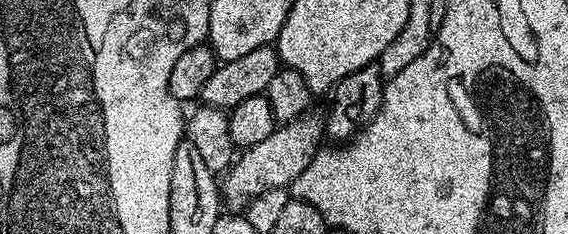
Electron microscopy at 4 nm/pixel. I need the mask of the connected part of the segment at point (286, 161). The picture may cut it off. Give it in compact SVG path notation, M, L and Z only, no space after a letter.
M314 112L304 113L296 120L279 125L270 136L263 142L258 142L257 146L245 149L234 161L231 168L225 173L222 182L223 199L234 207L231 209L240 210L247 207L253 198L257 198L266 193L267 190L275 188L289 187L298 174L306 170L313 158L319 152L324 142L323 119L314 115Z

